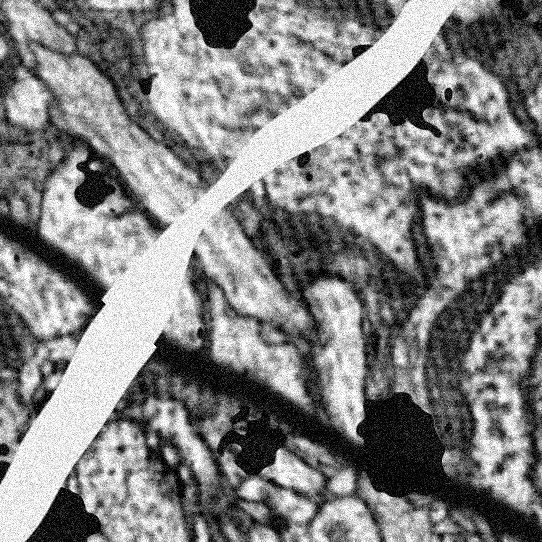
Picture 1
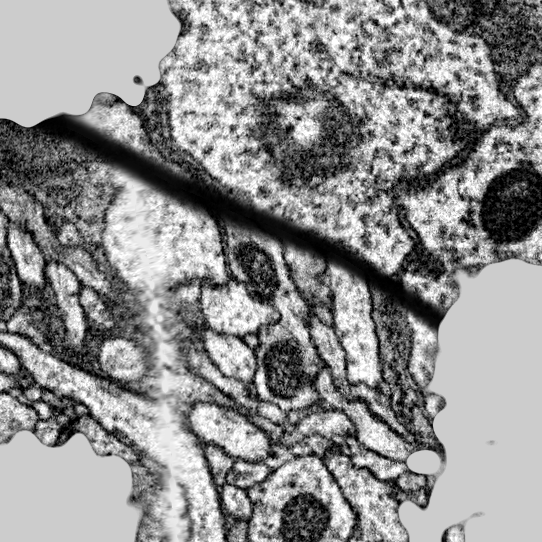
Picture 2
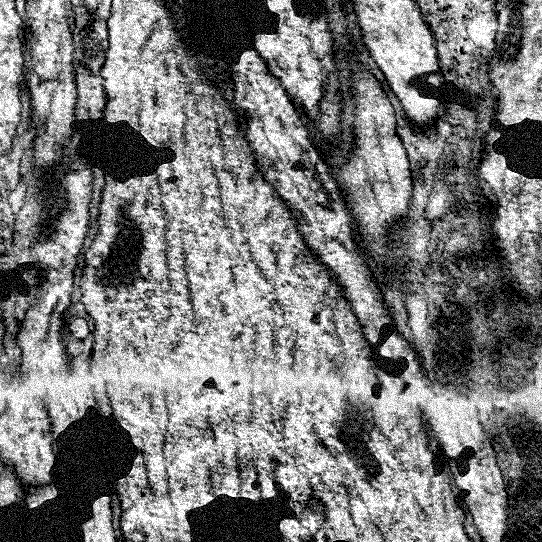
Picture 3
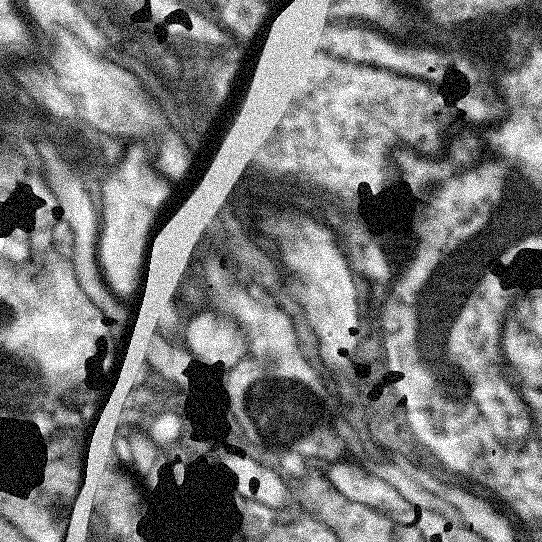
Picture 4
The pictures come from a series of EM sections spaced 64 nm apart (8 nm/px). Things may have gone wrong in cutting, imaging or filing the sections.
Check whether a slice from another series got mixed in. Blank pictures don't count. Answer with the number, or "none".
3

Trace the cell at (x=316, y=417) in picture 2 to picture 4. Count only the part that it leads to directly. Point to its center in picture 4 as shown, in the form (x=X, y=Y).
(x=362, y=488)

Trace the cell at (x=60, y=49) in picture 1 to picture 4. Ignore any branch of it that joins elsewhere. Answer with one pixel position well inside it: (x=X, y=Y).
(x=47, y=4)

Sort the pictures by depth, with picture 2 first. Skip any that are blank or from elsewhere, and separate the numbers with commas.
2, 1, 4

